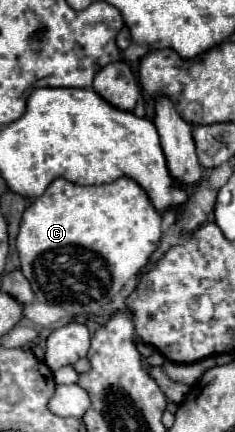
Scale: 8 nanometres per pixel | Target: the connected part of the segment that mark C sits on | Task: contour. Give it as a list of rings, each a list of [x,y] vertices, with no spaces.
[[[128,176],[110,184],[78,186],[64,178],[56,178],[42,198],[38,198],[22,216],[16,248],[20,254],[22,274],[32,284],[40,302],[60,306],[70,316],[90,316],[106,306],[124,284],[142,272],[150,254],[162,236],[162,212],[158,212],[146,190]]]

